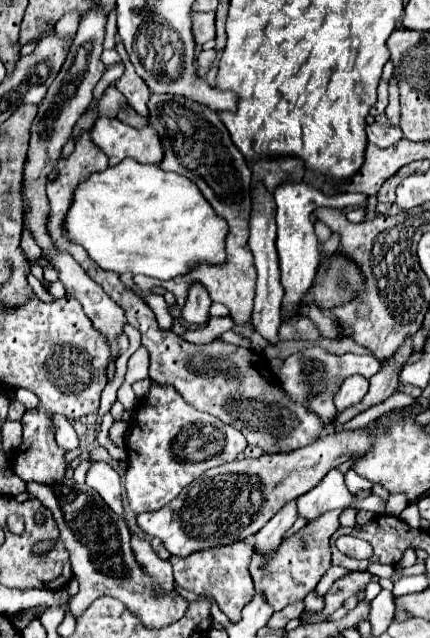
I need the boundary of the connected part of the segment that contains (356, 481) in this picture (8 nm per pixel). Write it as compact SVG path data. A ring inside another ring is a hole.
M350 468L346 472L346 486L350 492L358 492L358 490L368 490L372 486L370 480L364 480L360 474L354 472L354 468Z

